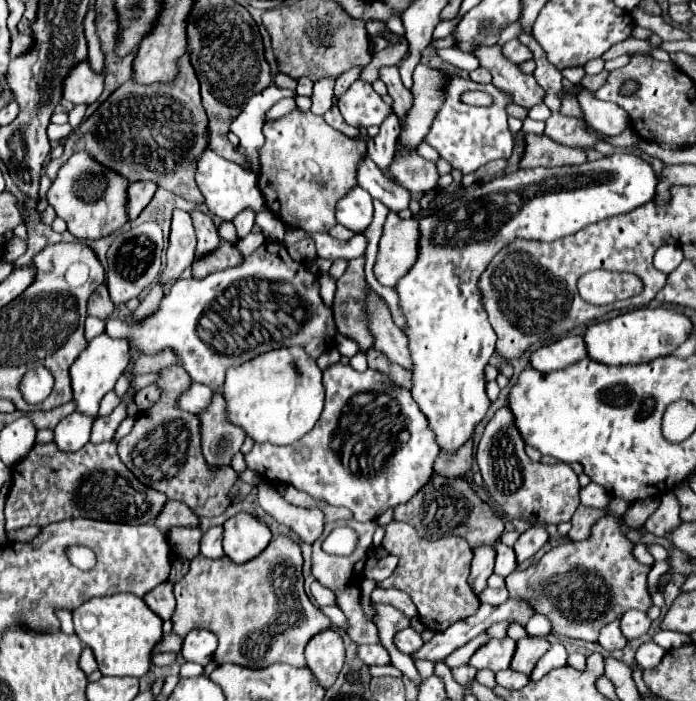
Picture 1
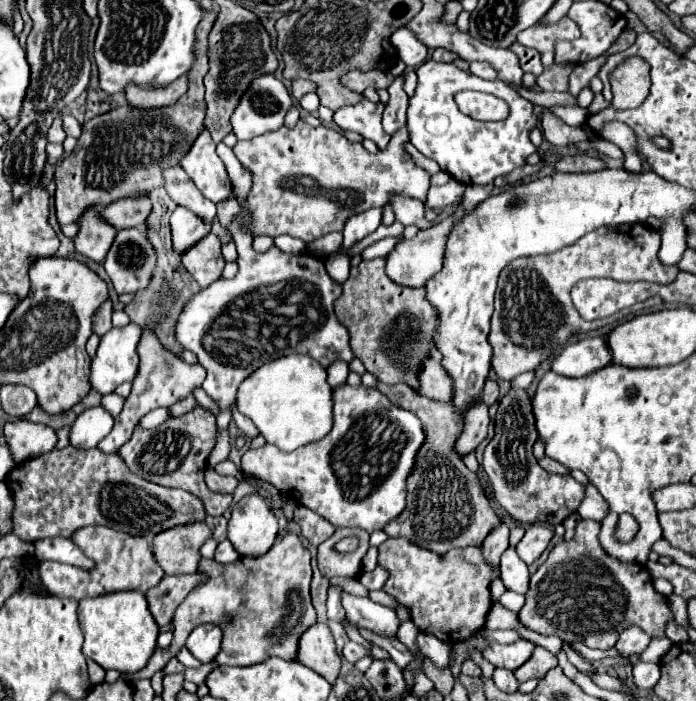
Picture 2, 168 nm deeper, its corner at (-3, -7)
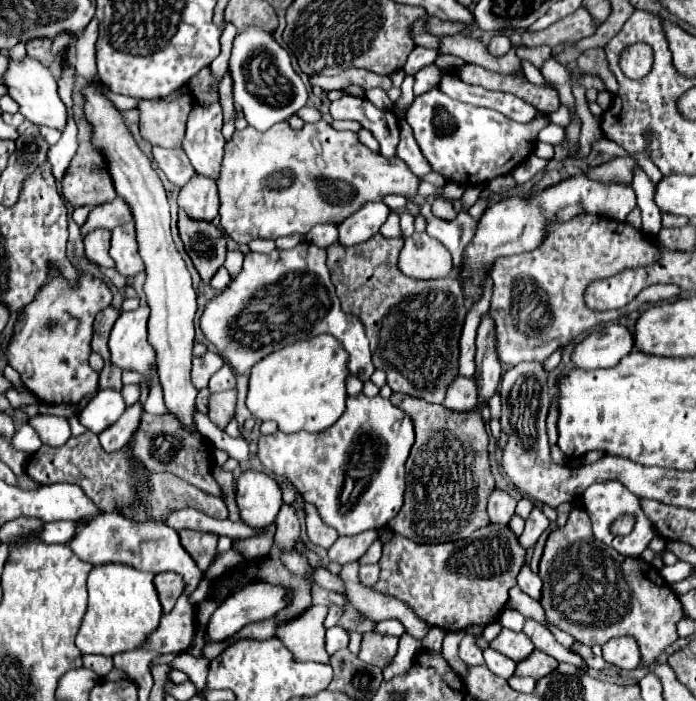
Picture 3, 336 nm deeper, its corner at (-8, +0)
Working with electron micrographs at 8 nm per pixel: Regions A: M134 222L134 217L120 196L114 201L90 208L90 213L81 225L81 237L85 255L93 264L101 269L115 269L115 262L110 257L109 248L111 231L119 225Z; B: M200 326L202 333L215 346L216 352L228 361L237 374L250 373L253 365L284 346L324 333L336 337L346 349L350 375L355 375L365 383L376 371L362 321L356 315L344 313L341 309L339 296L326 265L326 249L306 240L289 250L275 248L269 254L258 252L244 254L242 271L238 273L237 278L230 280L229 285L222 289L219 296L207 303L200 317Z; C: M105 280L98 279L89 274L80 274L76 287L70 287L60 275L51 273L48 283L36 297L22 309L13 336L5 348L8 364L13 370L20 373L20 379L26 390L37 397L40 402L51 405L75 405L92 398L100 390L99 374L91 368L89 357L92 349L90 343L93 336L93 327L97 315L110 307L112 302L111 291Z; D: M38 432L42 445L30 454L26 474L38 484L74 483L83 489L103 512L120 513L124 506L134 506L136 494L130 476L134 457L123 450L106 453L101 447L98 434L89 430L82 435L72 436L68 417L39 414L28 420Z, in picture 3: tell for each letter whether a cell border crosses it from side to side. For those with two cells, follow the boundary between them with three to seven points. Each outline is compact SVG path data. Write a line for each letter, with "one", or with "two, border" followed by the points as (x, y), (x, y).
A: two, border (110, 232), (106, 228), (97, 228), (84, 238)
B: one
C: one
D: two, border (71, 435), (59, 446), (42, 444)

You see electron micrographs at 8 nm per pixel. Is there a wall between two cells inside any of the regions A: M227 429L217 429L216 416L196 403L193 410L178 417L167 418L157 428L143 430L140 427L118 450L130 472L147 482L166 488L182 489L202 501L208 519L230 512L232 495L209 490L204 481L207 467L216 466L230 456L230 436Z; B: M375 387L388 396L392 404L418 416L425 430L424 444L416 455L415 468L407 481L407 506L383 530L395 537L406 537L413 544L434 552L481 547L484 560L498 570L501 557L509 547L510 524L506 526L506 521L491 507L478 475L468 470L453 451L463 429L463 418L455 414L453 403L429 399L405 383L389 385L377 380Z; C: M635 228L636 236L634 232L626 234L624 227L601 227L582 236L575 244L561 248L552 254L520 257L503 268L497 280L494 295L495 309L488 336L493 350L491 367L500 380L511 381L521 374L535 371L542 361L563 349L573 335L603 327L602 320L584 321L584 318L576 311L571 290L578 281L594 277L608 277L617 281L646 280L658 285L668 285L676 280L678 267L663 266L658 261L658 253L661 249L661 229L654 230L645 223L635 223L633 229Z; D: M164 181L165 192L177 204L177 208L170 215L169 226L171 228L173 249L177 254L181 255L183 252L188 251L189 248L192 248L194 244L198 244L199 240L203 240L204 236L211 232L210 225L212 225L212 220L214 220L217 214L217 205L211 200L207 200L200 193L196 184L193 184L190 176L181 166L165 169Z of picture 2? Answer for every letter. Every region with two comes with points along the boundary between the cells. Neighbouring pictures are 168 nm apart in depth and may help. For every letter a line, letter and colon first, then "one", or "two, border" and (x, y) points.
A: two, border (217, 429), (214, 435), (214, 442), (206, 458), (207, 466)
B: two, border (502, 520), (484, 537), (480, 544), (481, 546)
C: one
D: two, border (177, 206), (181, 205), (189, 209), (209, 225)

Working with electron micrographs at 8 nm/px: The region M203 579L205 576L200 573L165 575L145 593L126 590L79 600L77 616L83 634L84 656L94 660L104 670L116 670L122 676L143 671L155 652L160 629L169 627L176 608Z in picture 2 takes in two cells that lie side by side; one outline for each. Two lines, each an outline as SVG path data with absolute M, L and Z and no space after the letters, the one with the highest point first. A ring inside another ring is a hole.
M200 573L181 576L165 575L154 588L145 592L148 609L159 628L169 627L174 611L205 576Z
M126 590L103 594L96 598L84 598L84 600L79 600L77 616L83 634L83 653L86 659L94 660L104 670L116 670L122 676L143 671L155 652L156 640L158 640L158 633L161 629L148 609L145 593Z

